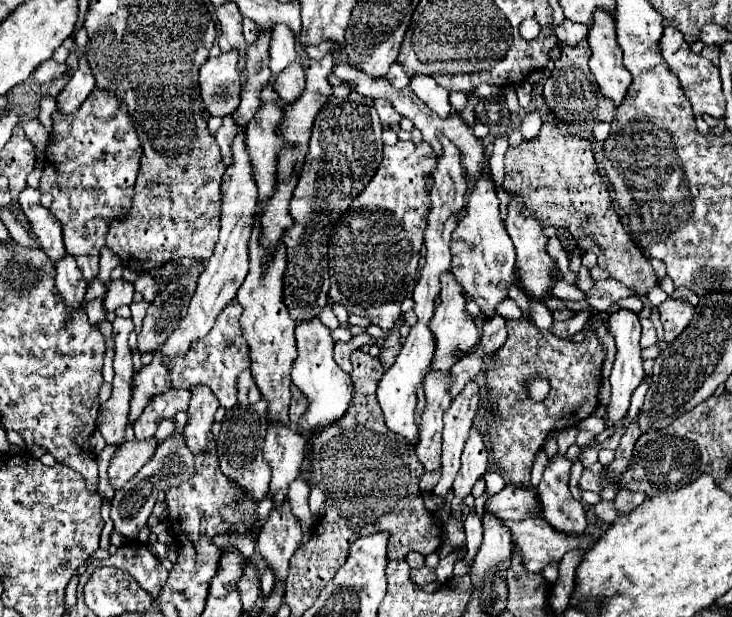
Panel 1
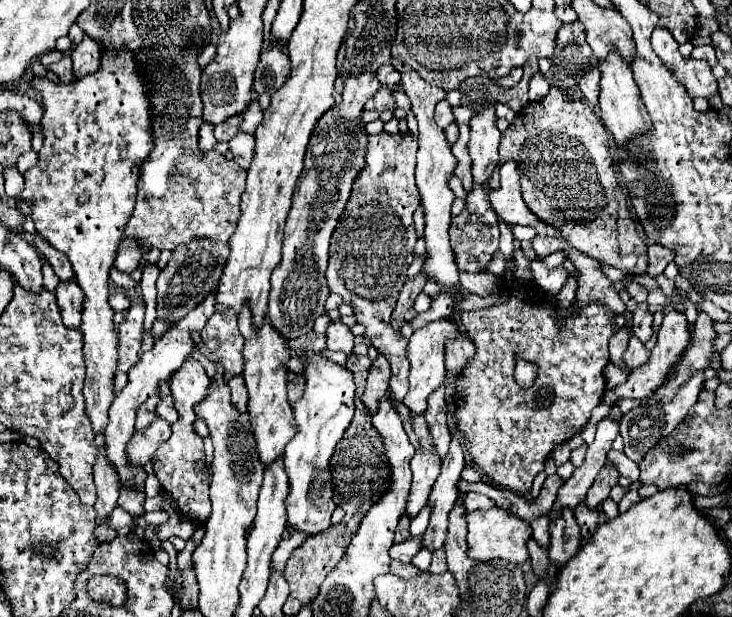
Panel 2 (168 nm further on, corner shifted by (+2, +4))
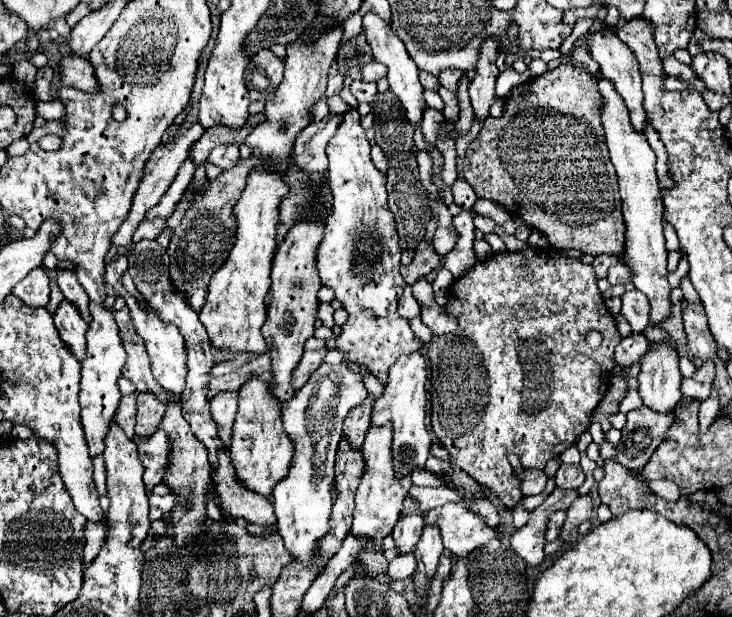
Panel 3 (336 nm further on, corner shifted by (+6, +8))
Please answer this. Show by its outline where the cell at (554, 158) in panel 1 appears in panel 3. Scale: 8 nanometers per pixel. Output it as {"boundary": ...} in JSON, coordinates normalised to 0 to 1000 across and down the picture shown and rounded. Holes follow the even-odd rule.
{"boundary":[[[768,100],[760,113],[746,117],[735,126],[724,126],[719,136],[710,136],[705,143],[697,146],[697,152],[691,156],[691,175],[689,185],[683,191],[667,191],[653,217],[653,224],[639,237],[637,253],[628,256],[626,266],[626,282],[631,288],[637,288],[637,295],[648,305],[653,321],[667,321],[680,327],[683,334],[689,334],[699,350],[710,350],[713,357],[719,357],[724,366],[735,370],[751,392],[751,399],[765,402],[765,405],[792,405],[798,412],[842,412],[850,415],[852,412],[852,395],[855,395],[855,366],[852,366],[852,350],[850,350],[850,337],[847,337],[847,314],[844,314],[844,295],[842,295],[842,276],[833,263],[831,253],[831,240],[828,240],[828,227],[825,227],[825,207],[822,207],[822,194],[820,194],[820,172],[822,172],[822,159],[817,152],[817,130],[811,123],[806,123],[801,113],[781,107],[779,100]]]}

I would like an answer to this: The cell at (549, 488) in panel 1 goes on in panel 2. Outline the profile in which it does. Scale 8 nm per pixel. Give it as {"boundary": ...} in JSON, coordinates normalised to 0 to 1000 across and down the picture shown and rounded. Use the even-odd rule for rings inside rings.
{"boundary":[[[768,830],[768,836],[751,846],[751,885],[749,901],[768,921],[792,888],[792,856],[784,830]]]}

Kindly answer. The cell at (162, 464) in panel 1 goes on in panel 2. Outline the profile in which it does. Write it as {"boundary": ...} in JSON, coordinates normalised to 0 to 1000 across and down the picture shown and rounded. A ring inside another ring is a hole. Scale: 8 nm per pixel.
{"boundary":[[[164,794],[161,820],[169,823],[172,830],[183,833],[197,833],[197,797],[183,797],[183,794]]]}

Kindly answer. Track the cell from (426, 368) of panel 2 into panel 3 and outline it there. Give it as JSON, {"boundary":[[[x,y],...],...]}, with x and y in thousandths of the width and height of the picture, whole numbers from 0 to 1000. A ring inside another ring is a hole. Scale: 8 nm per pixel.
{"boundary":[[[579,564],[560,577],[546,577],[541,590],[533,596],[533,613],[525,629],[522,645],[516,645],[508,658],[508,687],[522,690],[527,684],[538,687],[538,765],[544,775],[560,768],[568,755],[579,755],[590,707],[582,694],[582,619],[585,619],[585,577]]]}

